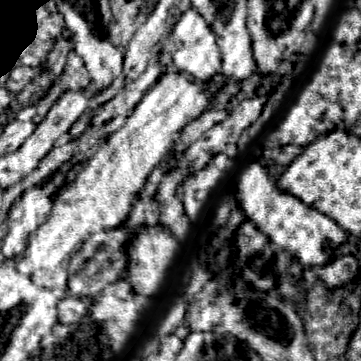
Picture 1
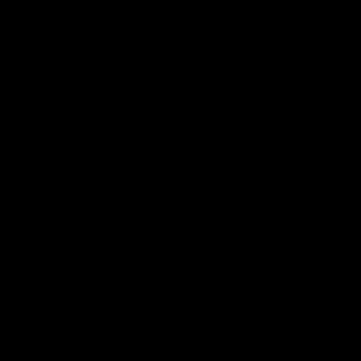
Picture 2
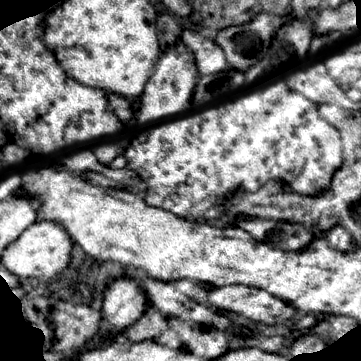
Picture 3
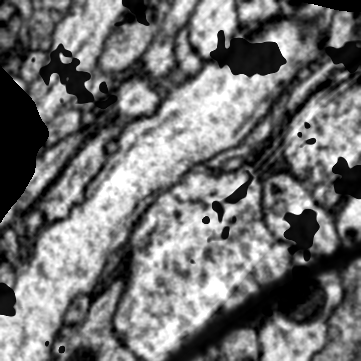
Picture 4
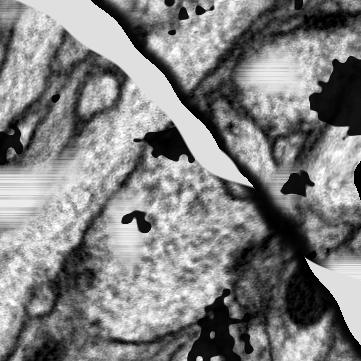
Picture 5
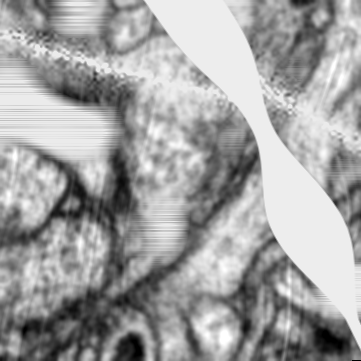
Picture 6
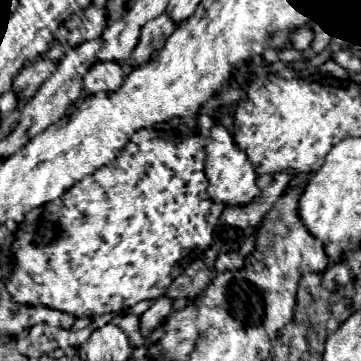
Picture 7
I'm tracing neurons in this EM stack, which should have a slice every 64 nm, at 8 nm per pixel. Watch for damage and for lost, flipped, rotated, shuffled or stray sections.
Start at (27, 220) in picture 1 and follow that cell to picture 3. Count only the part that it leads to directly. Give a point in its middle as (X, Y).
(254, 302)

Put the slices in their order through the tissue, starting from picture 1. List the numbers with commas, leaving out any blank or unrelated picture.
1, 6, 3, 4, 5, 7

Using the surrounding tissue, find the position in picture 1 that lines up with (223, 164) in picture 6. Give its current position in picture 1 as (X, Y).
(169, 205)

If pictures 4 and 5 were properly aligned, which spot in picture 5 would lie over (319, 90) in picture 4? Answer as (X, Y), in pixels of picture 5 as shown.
(274, 41)

